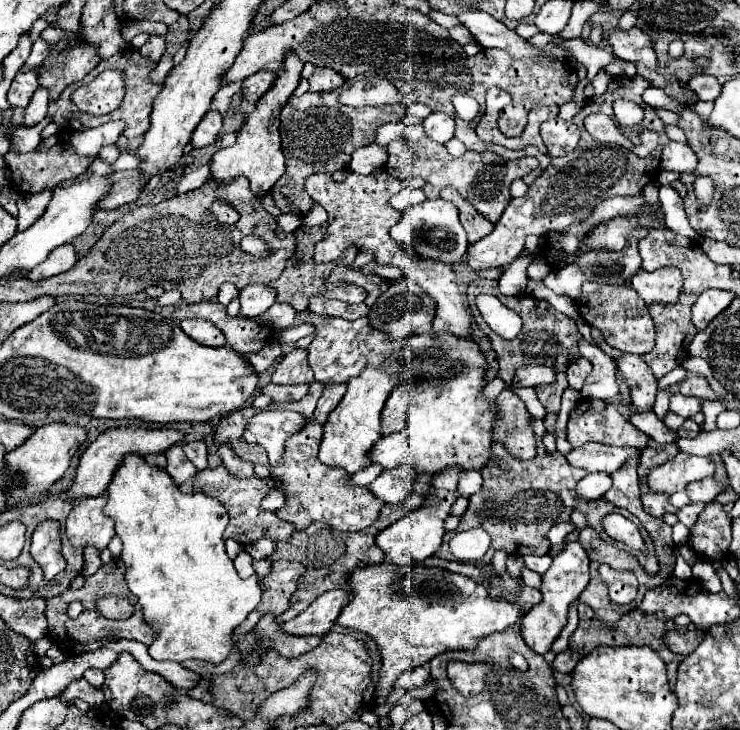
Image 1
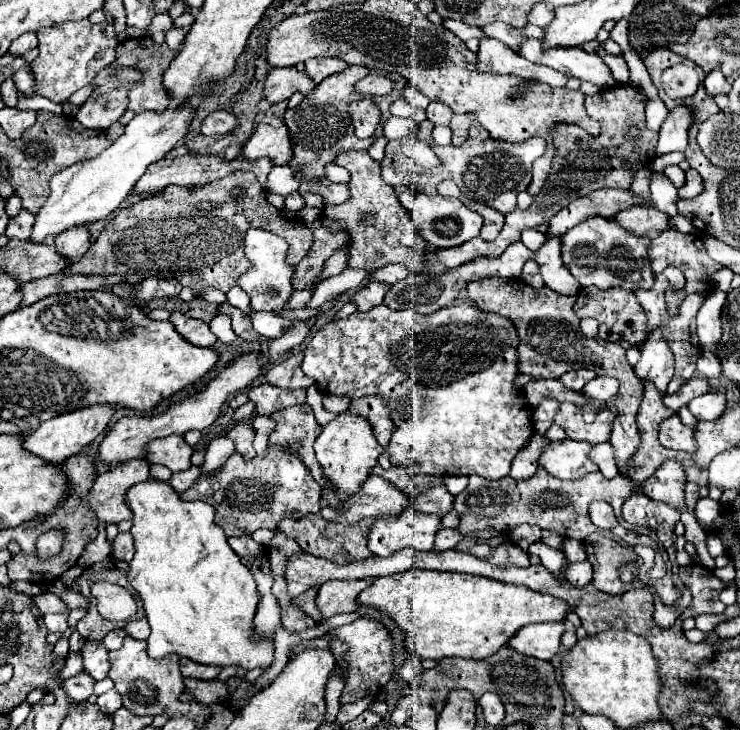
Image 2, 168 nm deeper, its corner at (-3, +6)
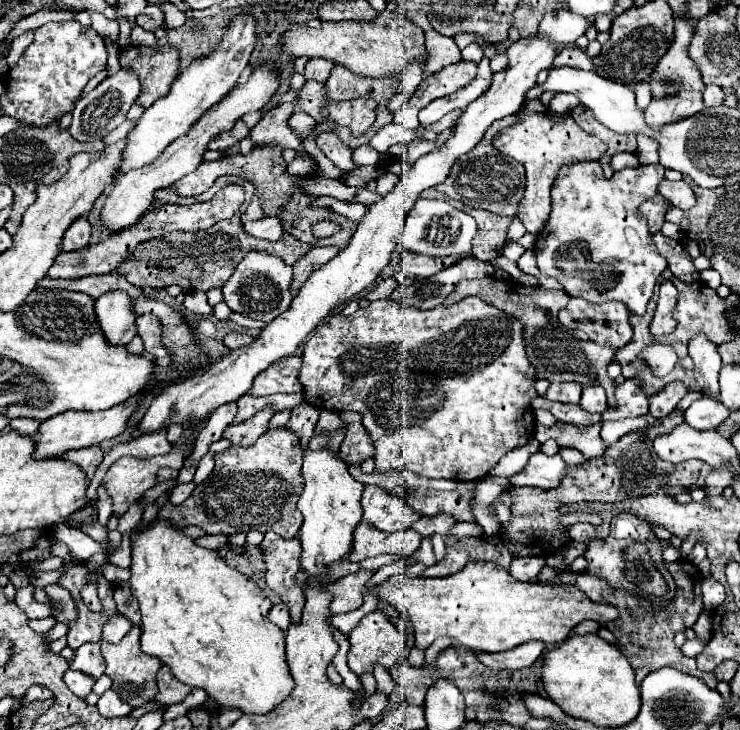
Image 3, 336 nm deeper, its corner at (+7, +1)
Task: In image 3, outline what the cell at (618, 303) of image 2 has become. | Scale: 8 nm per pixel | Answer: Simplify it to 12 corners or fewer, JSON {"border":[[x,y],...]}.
{"border":[[571,297],[559,323],[619,349],[633,337],[625,305]]}

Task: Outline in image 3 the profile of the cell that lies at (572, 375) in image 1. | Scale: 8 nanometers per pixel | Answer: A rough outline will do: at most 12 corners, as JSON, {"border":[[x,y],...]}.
{"border":[[551,383],[545,397],[579,403],[581,385]]}

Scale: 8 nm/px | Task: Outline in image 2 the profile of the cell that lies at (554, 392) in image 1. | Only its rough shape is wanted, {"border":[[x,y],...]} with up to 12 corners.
{"border":[[543,400],[533,410],[535,430],[547,432],[559,412],[557,400]]}

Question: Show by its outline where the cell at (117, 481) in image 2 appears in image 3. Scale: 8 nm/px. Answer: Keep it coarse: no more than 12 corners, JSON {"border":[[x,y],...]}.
{"border":[[177,445],[153,459],[121,457],[103,479],[123,515],[157,483],[161,467],[181,469]]}

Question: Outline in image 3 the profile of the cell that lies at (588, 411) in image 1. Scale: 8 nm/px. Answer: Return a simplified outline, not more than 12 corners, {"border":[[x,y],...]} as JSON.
{"border":[[601,423],[575,427],[535,425],[535,439],[555,439],[559,447],[573,447],[587,459],[607,449]]}

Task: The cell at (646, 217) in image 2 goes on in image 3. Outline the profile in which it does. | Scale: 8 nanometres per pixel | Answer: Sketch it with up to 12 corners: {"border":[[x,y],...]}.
{"border":[[659,193],[639,209],[651,233],[661,230],[665,213],[673,207]]}

